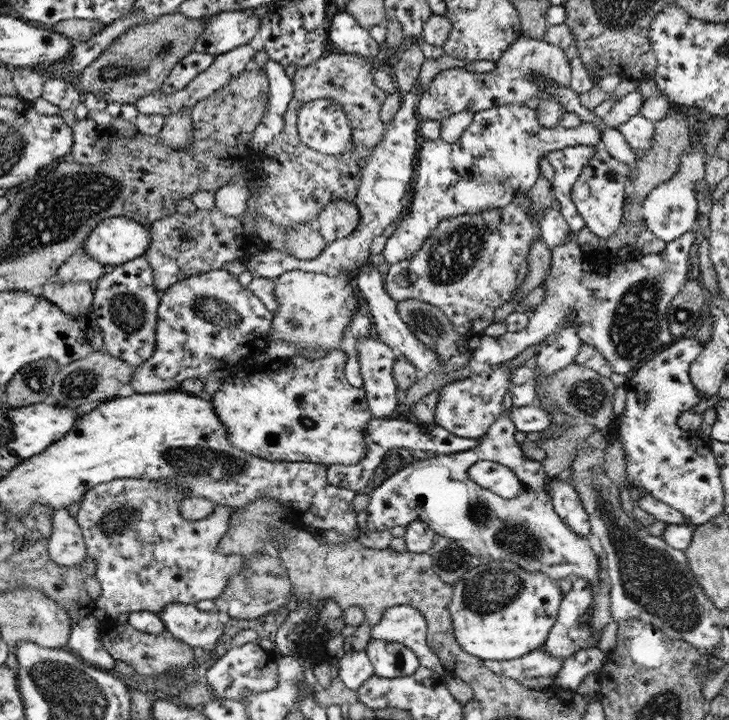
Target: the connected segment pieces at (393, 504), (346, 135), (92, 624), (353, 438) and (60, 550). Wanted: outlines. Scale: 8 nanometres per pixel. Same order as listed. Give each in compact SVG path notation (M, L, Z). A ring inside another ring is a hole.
M502 414L490 425L480 445L470 450L454 454L428 455L426 459L421 459L415 454L412 462L392 473L368 494L370 497L368 506L358 516L361 530L363 532L389 530L394 526L407 526L410 522L422 521L440 537L456 541L472 557L480 557L481 564L492 565L493 562L504 560L520 566L527 572L542 572L557 581L563 578L570 578L571 581L586 578L586 581L593 586L592 593L597 596L598 556L592 551L589 540L577 536L553 510L551 498L544 492L545 480L548 477L547 472L544 472L544 465L524 455L514 434L516 434L516 425L510 421L508 415ZM480 461L494 461L512 469L514 476L526 485L526 492L518 494L516 498L503 499L491 490L476 484L469 478L468 470L470 466Z
M330 98L306 102L297 116L299 140L308 148L324 154L350 154L354 150L353 130L343 107Z
M91 614L73 626L68 646L86 662L100 666L102 670L115 670L116 659L103 647L99 636L100 622Z
M334 349L327 352L322 358L312 359L309 357L276 357L265 358L261 361L255 361L249 366L240 369L231 370L229 377L222 379L219 390L210 396L214 408L218 408L218 416L222 418L226 431L228 431L228 441L238 447L238 450L264 457L268 461L294 461L304 460L306 462L318 463L321 465L328 464L356 464L366 456L366 430L368 430L368 422L373 419L370 412L368 400L366 400L365 390L352 386L345 377L346 352Z
M68 507L53 511L53 532L48 539L48 554L62 568L81 564L87 558L82 529Z

